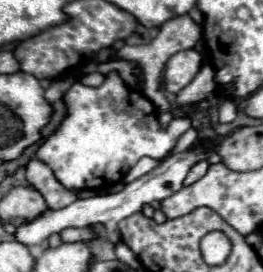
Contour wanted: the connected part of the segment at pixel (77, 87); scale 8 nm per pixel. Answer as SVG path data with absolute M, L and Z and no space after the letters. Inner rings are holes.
M110 72L100 88L90 88L80 82L74 84L64 94L64 100L68 104L68 116L40 146L38 158L54 170L66 188L108 190L108 186L120 182L142 156L162 160L190 128L190 118L186 116L174 118L170 126L162 130L152 102L142 94L130 92L116 72Z

